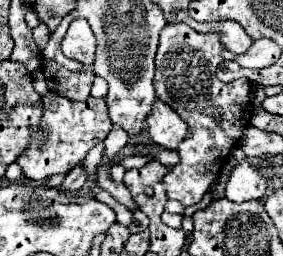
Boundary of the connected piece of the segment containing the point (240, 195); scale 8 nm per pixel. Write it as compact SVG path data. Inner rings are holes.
M239 146L233 148L230 158L237 162L237 166L231 172L231 178L225 188L227 198L237 204L247 202L247 200L261 200L267 190L267 182L265 182L263 174L247 160Z

